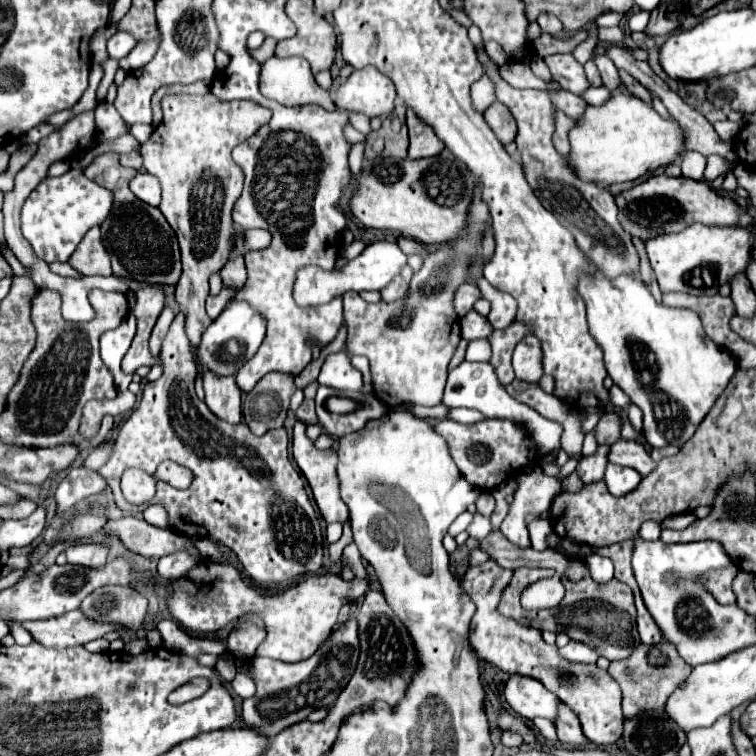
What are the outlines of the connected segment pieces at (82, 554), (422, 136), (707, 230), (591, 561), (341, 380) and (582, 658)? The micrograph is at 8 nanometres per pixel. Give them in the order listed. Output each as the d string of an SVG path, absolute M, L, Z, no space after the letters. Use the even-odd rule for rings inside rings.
M69 546L65 550L67 562L73 566L83 566L83 568L103 568L105 558L107 558L107 546Z
M407 108L407 126L409 126L409 158L427 158L439 154L445 144L437 138L431 126L421 122L421 118Z
M691 224L677 234L665 234L645 242L647 258L655 272L661 292L687 292L697 296L711 296L729 282L731 274L745 272L745 266L751 258L753 234L745 228L721 228L721 226L703 226Z
M589 556L587 560L587 566L591 570L591 576L597 584L607 584L611 578L613 578L613 566L611 566L611 560L609 558L603 558L603 556Z
M335 352L335 354L327 354L323 368L321 368L321 374L319 374L319 384L335 388L335 390L357 390L357 392L361 392L363 376L351 364L347 352Z
M571 640L567 646L559 648L559 652L563 654L563 658L569 658L569 660L577 660L577 662L595 662L597 660L597 654L595 650L591 650L587 644L583 642L577 642L577 640Z

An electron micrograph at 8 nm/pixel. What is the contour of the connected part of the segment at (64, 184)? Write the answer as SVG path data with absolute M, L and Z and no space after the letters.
M69 168L63 176L49 176L29 194L21 210L21 232L37 258L67 262L91 226L101 226L109 216L113 192L85 178L81 168Z

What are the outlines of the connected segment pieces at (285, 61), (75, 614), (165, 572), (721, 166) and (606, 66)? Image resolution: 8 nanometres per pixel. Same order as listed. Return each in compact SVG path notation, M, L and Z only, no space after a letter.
M271 56L261 64L261 78L259 78L259 90L265 98L271 98L283 106L301 106L301 104L319 104L327 110L335 110L335 104L329 96L327 90L319 88L311 68L307 62L299 56L289 56L289 58L277 58Z
M71 610L63 616L47 618L47 620L35 620L35 622L21 622L21 626L43 646L55 646L55 648L67 648L77 644L87 644L91 640L101 638L105 632L115 630L115 626L103 626L97 622L91 622L89 618L83 618L79 610Z
M181 550L181 552L175 552L175 554L159 558L157 572L159 572L159 576L179 578L179 576L187 574L187 570L191 570L191 566L195 566L195 562L199 562L197 556L191 556L185 550Z
M719 156L707 158L707 168L705 168L705 180L707 182L711 182L719 174L727 174L727 172L729 172L729 166L727 166L727 162L723 162L723 158L719 158Z
M595 54L593 56L593 62L595 62L597 70L599 70L599 64L601 64L601 80L603 80L603 86L613 92L621 84L619 74L615 70L615 64L607 56L603 56L603 54Z

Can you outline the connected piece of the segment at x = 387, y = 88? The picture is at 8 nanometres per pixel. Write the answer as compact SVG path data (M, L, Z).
M365 66L339 86L335 104L349 112L361 112L369 118L389 116L395 108L395 86L379 70Z

